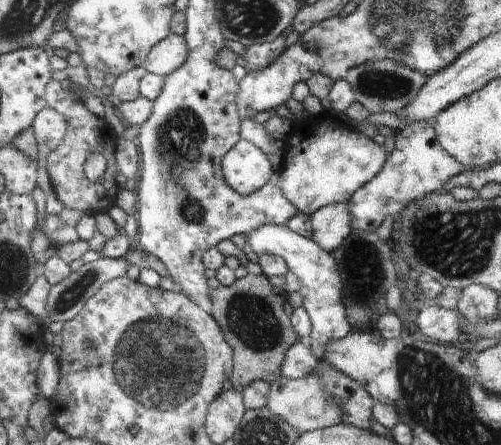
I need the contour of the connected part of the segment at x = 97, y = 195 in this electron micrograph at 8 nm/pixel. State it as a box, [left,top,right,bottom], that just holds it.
[45,78,119,215]

